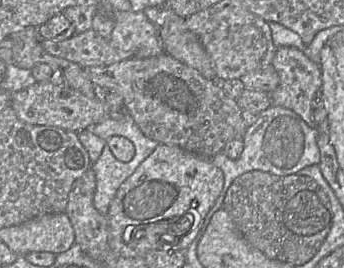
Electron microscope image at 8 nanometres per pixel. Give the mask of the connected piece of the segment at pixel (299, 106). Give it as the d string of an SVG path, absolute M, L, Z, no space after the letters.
M278 47L272 66L279 76L278 87L270 93L272 105L288 108L297 113L308 125L315 127L312 120L311 105L321 92L322 76L318 64L310 60L303 52L294 47Z

